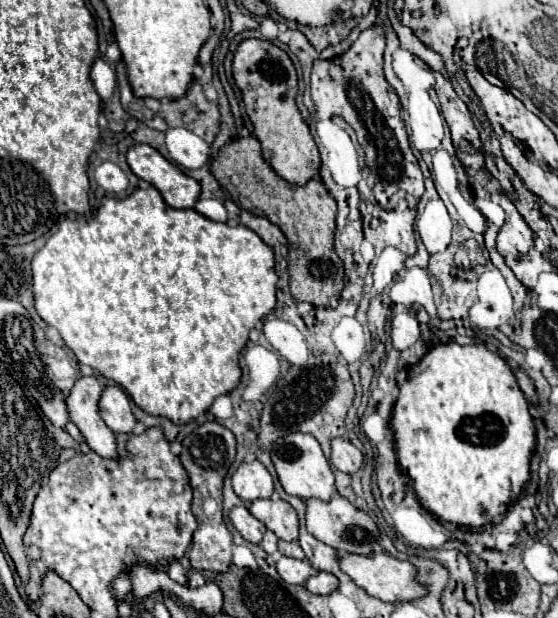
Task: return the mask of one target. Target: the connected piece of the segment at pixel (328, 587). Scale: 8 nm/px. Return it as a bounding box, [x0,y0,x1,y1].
[306,572,338,594]

